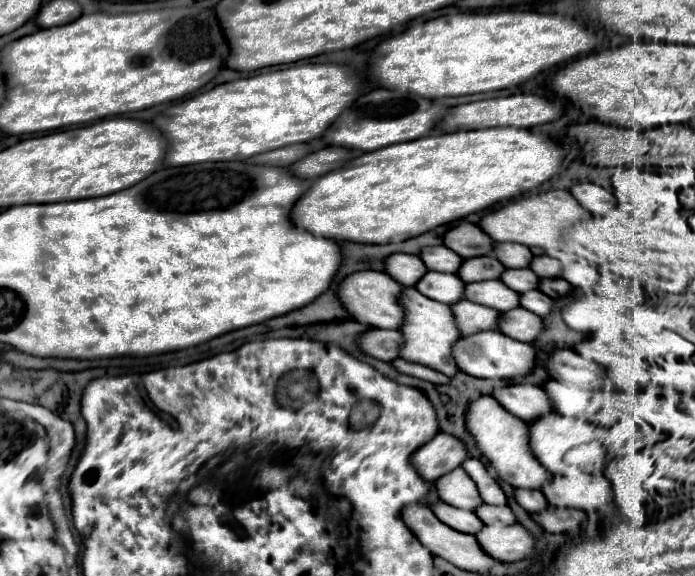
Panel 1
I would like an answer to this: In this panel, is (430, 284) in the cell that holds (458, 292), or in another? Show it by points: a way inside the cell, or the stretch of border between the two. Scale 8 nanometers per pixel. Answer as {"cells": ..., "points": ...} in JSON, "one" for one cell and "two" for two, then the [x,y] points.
{"cells":"one","points":[[444,284]]}

